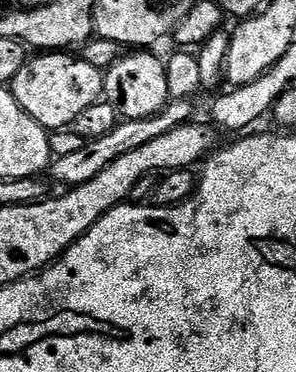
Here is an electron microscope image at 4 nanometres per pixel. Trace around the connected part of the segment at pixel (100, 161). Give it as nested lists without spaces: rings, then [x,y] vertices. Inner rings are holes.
[[[170,100],[166,107],[157,115],[145,119],[123,119],[109,131],[109,135],[101,135],[95,141],[84,141],[83,146],[70,155],[55,157],[49,166],[50,180],[61,181],[65,187],[74,187],[81,183],[89,183],[113,159],[121,159],[121,155],[129,155],[129,151],[137,151],[137,147],[145,147],[145,143],[165,135],[165,131],[173,131],[173,127],[181,127],[192,120],[192,102],[190,100]]]

